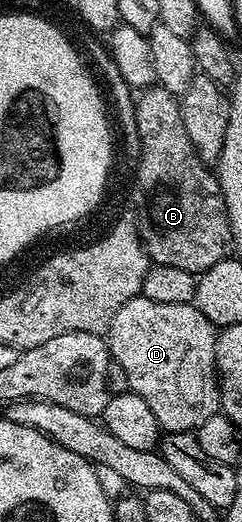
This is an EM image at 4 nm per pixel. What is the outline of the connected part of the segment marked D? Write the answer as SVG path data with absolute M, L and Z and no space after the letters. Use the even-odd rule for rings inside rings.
M135 297L116 309L108 328L110 358L125 370L129 390L148 404L148 409L152 409L152 417L156 417L163 432L197 432L198 427L219 410L220 379L216 374L218 336L214 323L208 321L208 317L204 317L204 313L200 313L193 303L160 305L160 301Z

